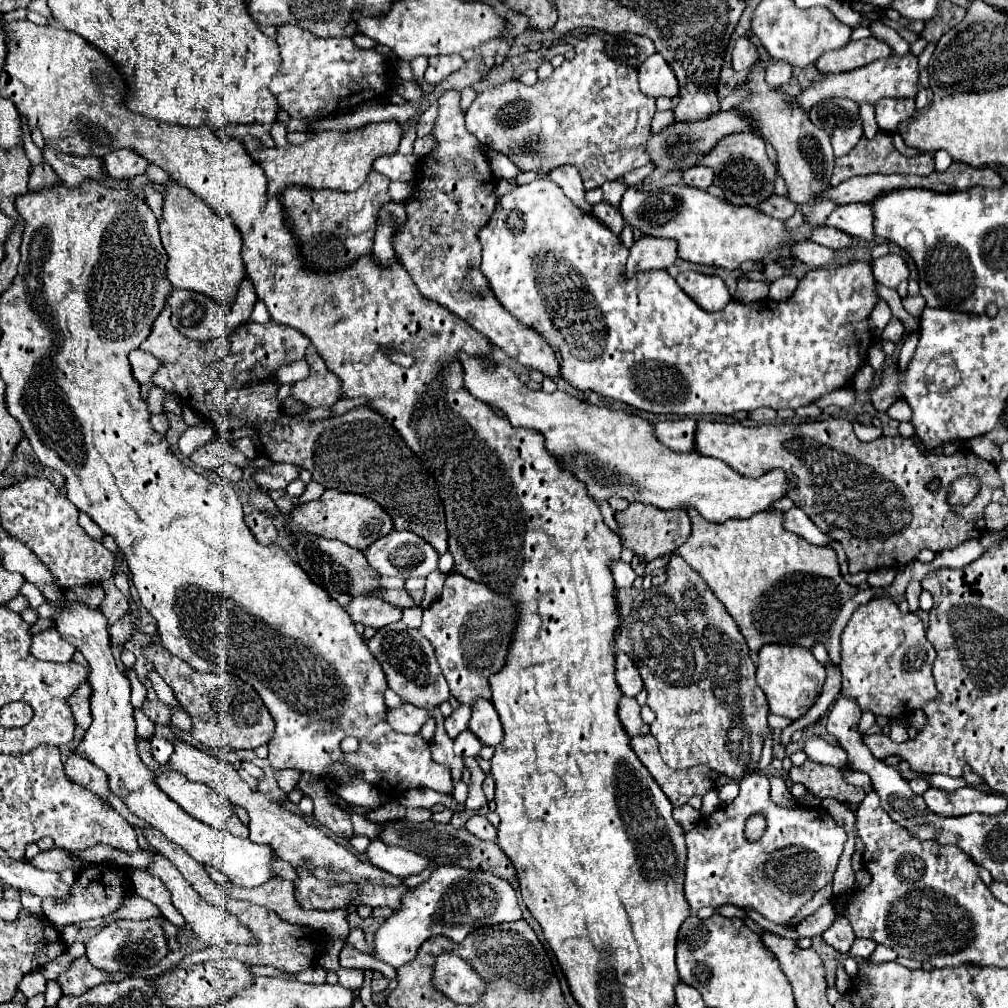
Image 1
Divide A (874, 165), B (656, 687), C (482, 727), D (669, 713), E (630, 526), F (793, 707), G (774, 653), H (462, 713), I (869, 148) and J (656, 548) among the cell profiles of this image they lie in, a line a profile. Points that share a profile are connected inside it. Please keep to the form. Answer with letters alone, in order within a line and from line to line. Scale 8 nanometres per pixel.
A I
B D
C
E J
F G
H

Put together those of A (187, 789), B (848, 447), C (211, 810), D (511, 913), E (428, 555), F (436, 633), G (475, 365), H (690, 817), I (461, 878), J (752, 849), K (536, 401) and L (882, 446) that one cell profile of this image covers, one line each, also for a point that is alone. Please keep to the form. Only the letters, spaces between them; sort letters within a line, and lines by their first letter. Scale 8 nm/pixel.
A C
B L
D I
E
F
G K
H
J

